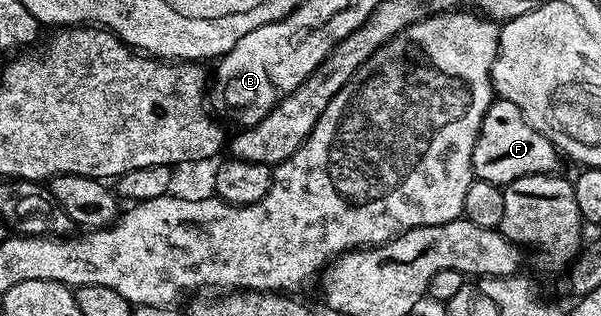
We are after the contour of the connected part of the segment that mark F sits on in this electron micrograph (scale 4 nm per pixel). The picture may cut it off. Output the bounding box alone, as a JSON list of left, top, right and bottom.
[471,98,561,185]

